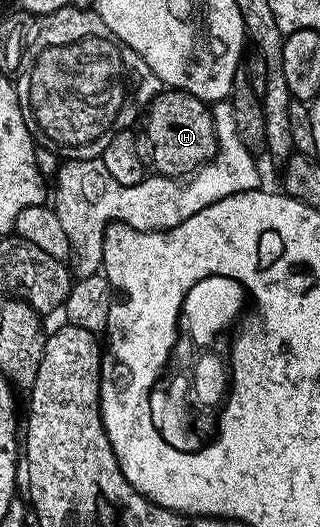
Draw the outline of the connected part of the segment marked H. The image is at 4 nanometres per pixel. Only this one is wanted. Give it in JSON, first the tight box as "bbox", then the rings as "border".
{"bbox":[143,88,217,179],"border":[[[166,88],[149,102],[144,121],[143,131],[151,137],[152,146],[155,147],[152,168],[160,176],[181,179],[192,175],[202,165],[209,164],[217,153],[217,136],[210,106],[195,95],[181,89]]]}

